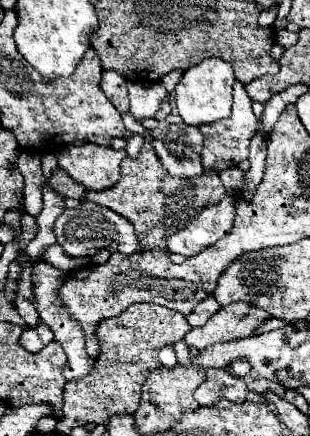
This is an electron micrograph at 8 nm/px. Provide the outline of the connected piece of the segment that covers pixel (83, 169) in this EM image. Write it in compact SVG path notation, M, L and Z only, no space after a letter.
M70 144L58 154L58 166L88 190L106 190L118 182L124 150L94 144Z

